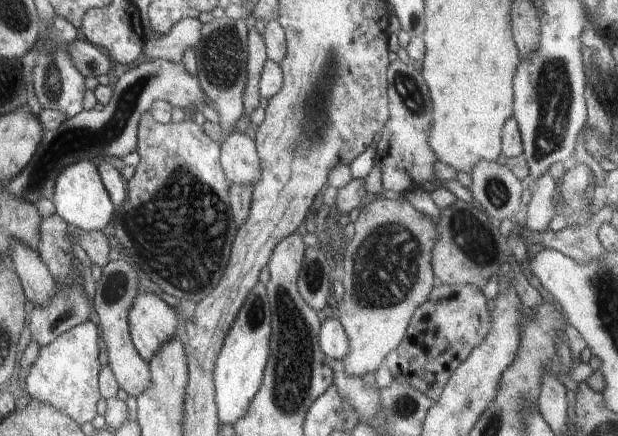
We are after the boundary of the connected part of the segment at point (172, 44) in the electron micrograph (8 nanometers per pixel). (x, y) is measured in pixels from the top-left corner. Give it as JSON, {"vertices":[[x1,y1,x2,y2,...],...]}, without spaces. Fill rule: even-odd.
{"vertices":[[185,17,162,38,146,39,142,46,142,59,163,59,178,63,184,52,200,41,200,20]]}

